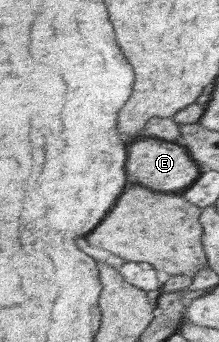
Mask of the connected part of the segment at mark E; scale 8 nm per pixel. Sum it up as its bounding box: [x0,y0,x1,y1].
[129,136,203,192]

